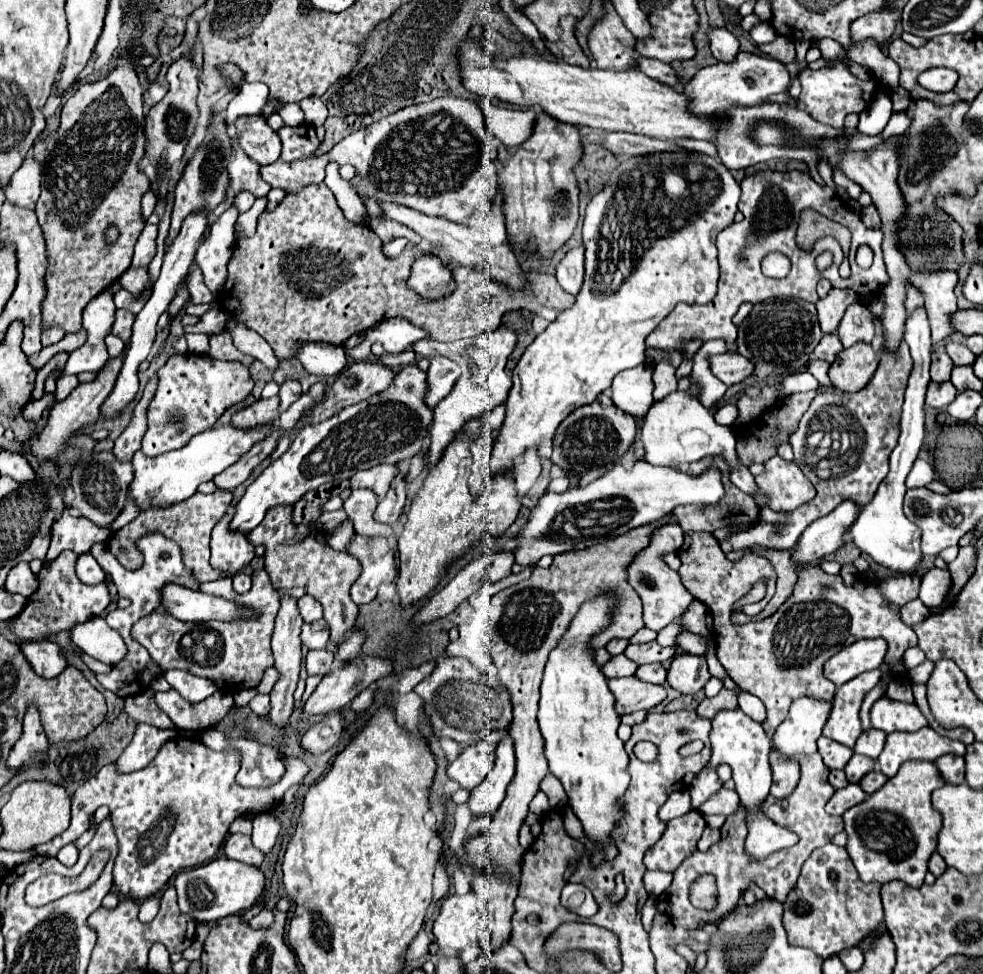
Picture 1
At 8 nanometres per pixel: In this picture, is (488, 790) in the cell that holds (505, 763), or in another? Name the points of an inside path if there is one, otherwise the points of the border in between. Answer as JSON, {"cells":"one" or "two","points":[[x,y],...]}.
{"cells":"one","points":[[494,791]]}

